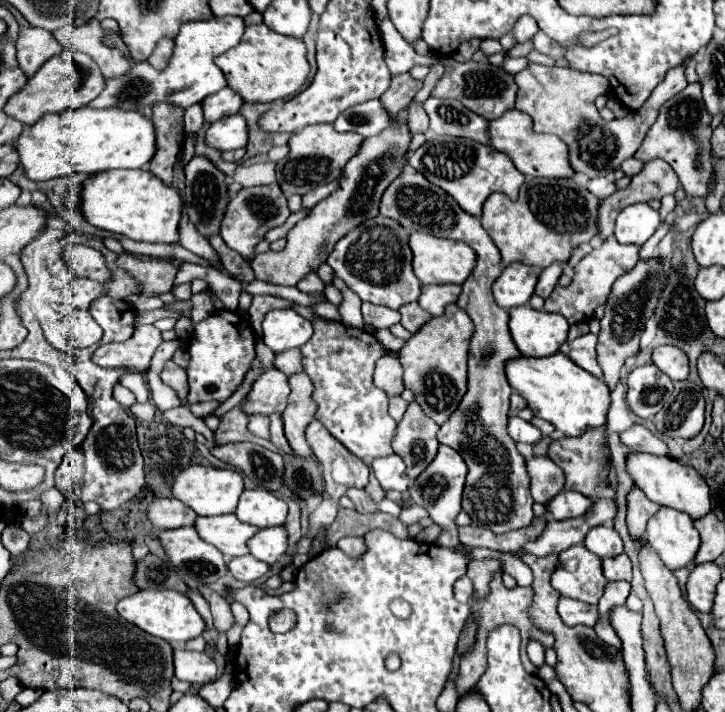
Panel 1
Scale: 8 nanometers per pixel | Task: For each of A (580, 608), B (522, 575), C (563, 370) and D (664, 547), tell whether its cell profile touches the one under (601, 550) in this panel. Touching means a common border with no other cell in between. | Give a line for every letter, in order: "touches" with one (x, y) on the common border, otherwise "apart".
A: apart
B: apart
C: apart
D: apart

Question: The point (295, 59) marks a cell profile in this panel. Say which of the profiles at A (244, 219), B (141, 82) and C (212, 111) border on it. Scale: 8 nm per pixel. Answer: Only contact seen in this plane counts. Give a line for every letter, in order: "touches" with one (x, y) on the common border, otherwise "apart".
A: apart
B: touches (226, 51)
C: touches (237, 93)

